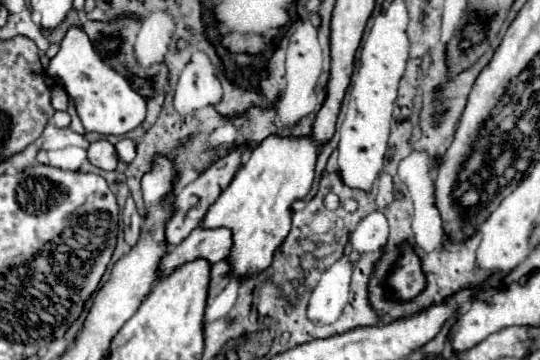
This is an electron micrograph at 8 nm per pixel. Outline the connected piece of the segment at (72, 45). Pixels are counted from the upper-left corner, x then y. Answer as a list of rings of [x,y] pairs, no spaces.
[[[70,27],[66,31],[58,53],[48,63],[48,75],[56,77],[58,83],[68,91],[86,131],[98,135],[124,135],[136,129],[146,117],[146,101],[132,91],[120,73],[116,73],[94,53],[82,27]]]

